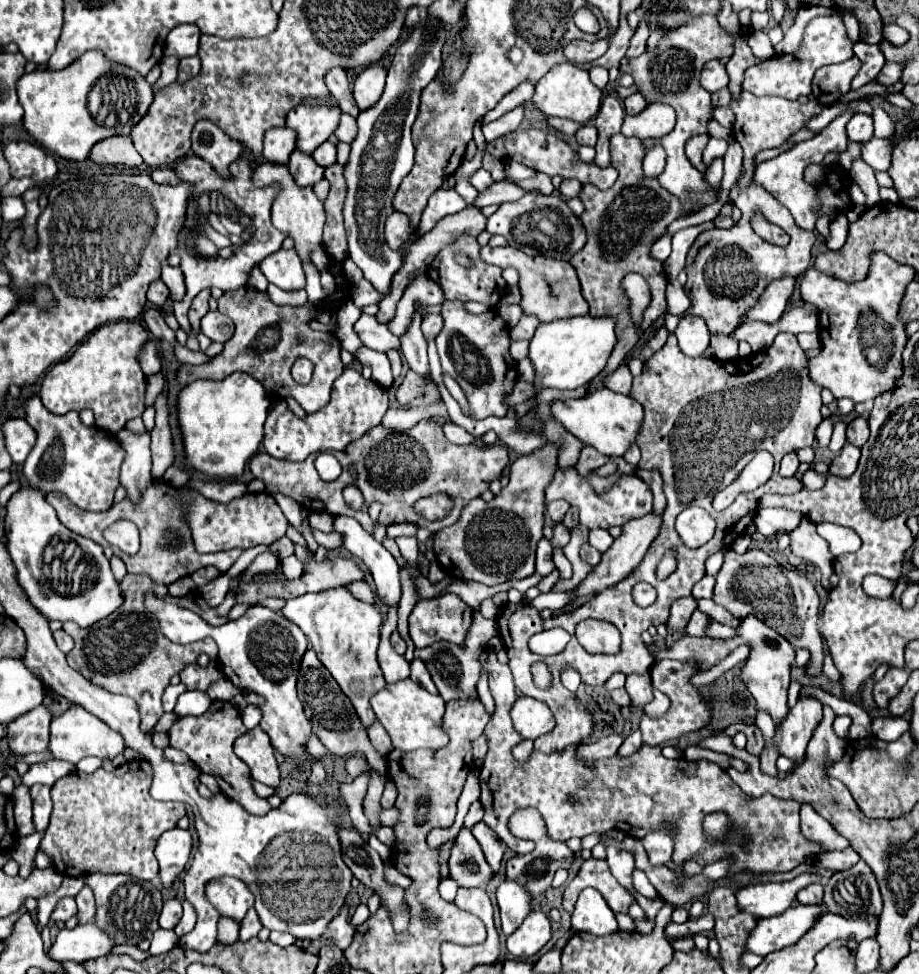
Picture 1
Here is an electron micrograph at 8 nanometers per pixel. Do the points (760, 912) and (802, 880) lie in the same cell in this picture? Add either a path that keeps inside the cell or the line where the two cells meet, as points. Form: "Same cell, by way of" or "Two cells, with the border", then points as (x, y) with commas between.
Same cell, by way of (781, 896)

